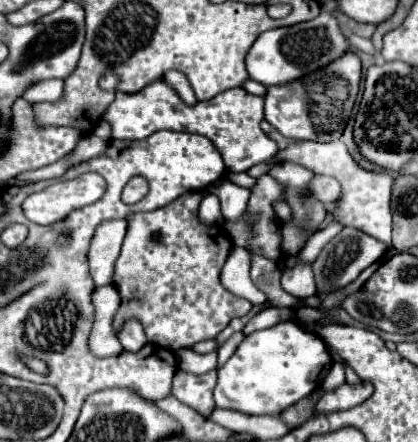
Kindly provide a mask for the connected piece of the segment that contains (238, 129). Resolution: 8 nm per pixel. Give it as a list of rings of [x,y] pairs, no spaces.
[[[155,81],[147,85],[145,91],[135,93],[133,97],[117,93],[117,101],[103,113],[103,119],[113,127],[113,139],[145,139],[155,131],[187,131],[197,133],[213,141],[219,149],[225,167],[229,171],[249,171],[261,161],[269,161],[277,155],[279,147],[261,131],[260,123],[264,118],[264,99],[247,93],[245,89],[229,89],[219,93],[209,101],[199,101],[193,107],[187,107],[175,91],[165,81]]]

